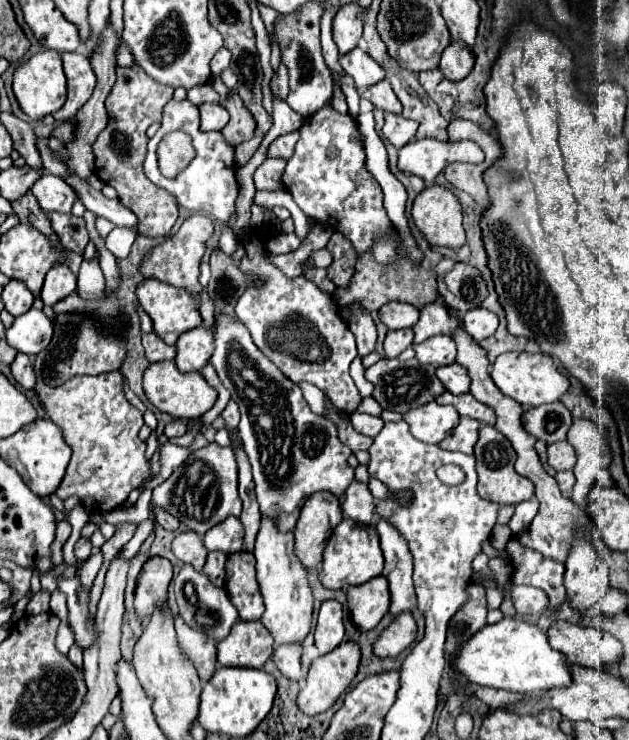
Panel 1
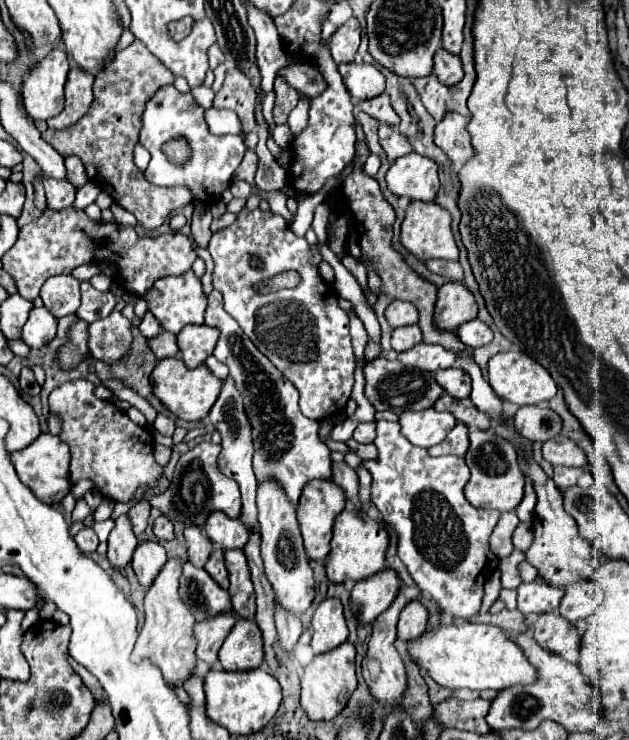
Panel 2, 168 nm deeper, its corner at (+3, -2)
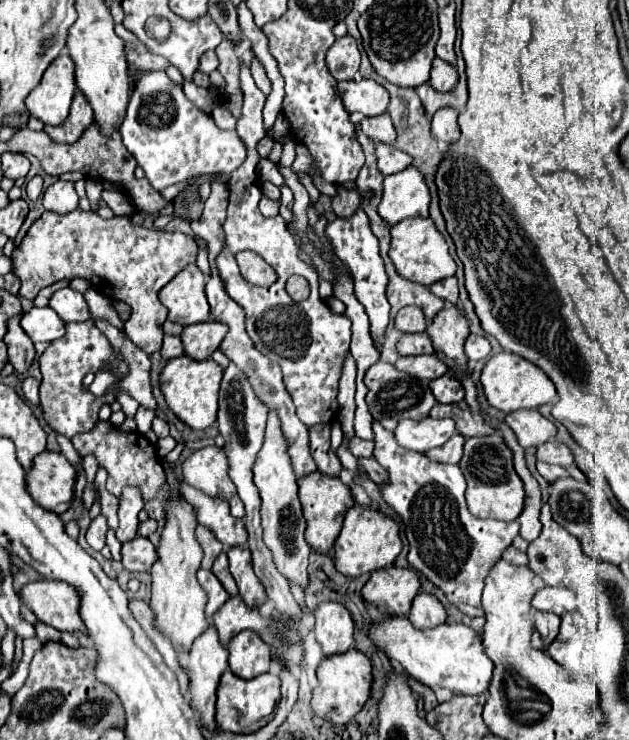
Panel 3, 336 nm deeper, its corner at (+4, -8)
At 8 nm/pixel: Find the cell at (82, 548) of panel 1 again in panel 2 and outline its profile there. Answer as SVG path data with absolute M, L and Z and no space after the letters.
M82 528L82 530L74 536L74 540L76 540L78 548L80 548L82 552L86 552L86 554L96 552L96 548L98 548L98 536L96 536L96 532L94 532L92 528Z

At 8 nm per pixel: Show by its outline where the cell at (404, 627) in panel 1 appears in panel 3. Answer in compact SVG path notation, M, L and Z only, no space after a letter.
M417 594L407 618L417 630L427 630L427 628L443 624L447 618L447 612L437 598L429 594Z

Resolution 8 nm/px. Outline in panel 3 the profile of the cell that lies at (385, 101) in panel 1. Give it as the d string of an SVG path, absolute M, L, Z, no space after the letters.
M379 114L379 116L367 116L361 120L361 130L375 142L385 142L385 144L395 144L397 132L393 128L391 116Z

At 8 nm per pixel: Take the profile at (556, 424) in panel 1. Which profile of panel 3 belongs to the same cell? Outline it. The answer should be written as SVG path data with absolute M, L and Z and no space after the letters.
M537 410L509 412L505 416L505 422L511 426L511 430L515 432L515 436L523 448L541 446L541 444L553 440L557 434L557 426L551 420L547 420L545 416L541 416L541 412L537 412Z

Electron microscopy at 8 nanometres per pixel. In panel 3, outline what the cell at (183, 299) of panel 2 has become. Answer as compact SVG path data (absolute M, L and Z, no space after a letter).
M191 264L189 268L181 270L167 286L161 288L159 300L169 310L167 320L181 326L209 320L205 280L207 276L195 264Z

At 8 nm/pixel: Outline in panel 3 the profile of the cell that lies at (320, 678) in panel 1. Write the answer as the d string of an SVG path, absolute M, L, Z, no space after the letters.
M349 650L337 656L323 658L317 668L317 688L311 692L311 708L313 714L331 722L331 724L347 724L367 702L371 688L371 662L359 650Z

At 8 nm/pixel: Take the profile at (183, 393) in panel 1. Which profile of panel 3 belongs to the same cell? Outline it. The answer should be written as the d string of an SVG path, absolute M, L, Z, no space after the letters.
M189 356L173 358L167 362L167 366L161 370L159 384L161 392L165 396L165 402L169 410L185 422L193 430L205 430L209 428L217 418L217 394L219 394L219 382L221 382L221 368L209 358L203 362L191 360Z

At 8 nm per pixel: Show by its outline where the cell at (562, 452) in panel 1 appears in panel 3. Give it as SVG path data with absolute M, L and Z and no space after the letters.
M555 440L541 444L537 448L537 460L547 462L547 464L559 464L559 466L571 466L575 462L571 450L565 444L555 442Z

